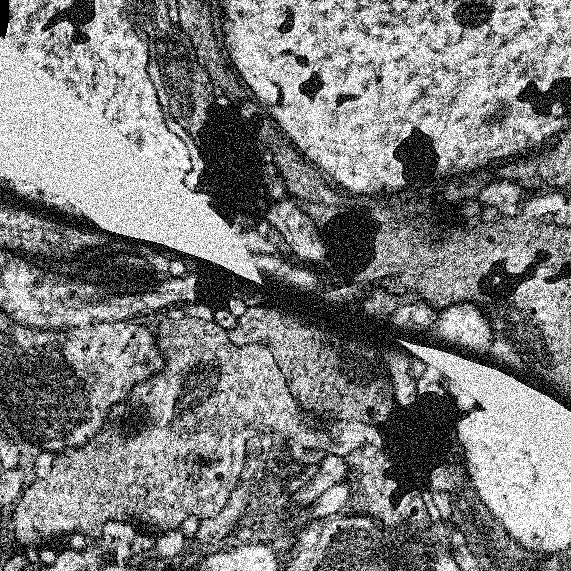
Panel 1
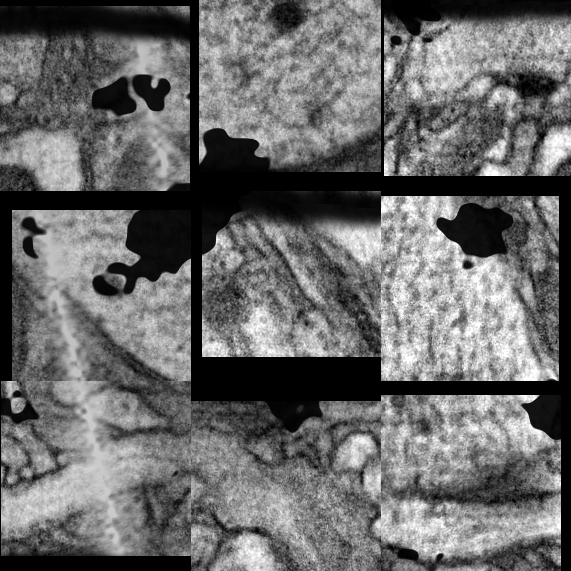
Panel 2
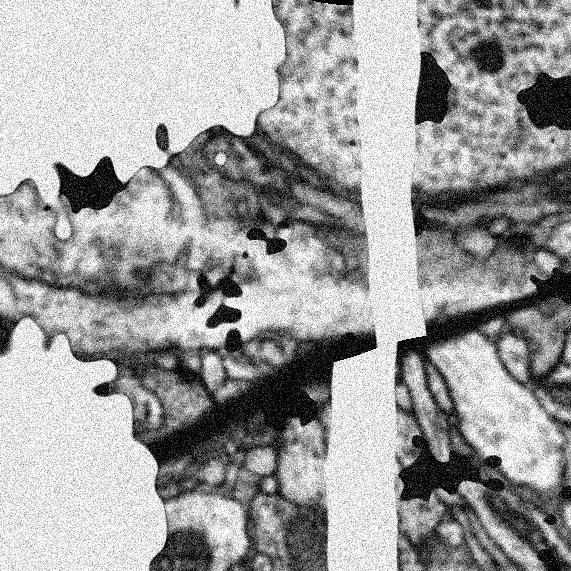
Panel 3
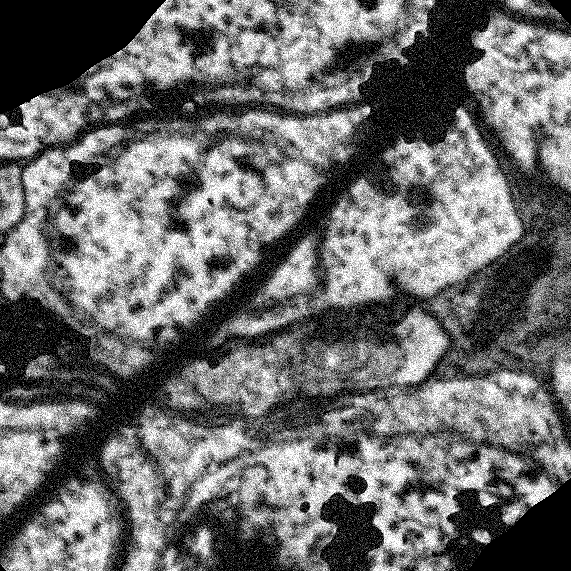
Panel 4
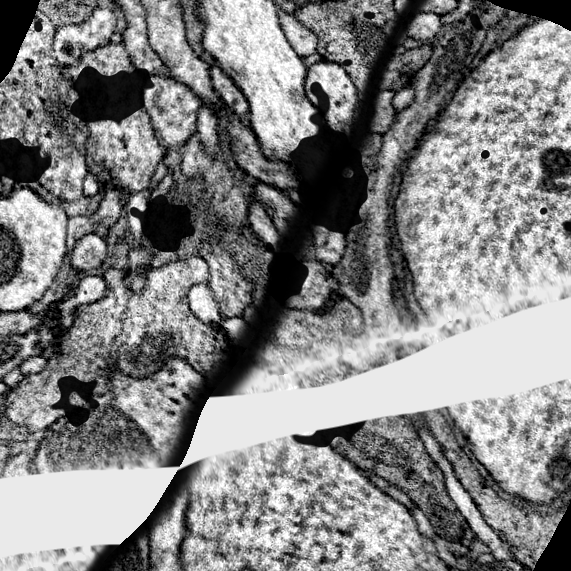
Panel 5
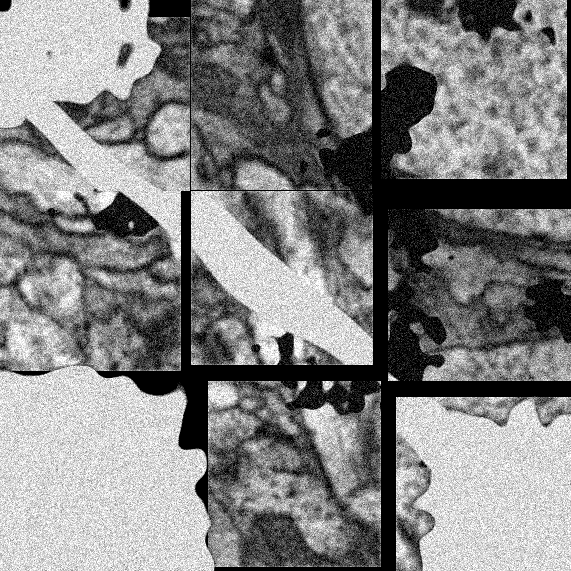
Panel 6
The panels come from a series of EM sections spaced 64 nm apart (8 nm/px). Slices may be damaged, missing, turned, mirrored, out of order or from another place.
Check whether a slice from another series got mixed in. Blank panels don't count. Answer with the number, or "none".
4

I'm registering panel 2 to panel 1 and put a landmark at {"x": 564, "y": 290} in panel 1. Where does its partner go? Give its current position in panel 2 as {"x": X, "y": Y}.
{"x": 344, "y": 541}

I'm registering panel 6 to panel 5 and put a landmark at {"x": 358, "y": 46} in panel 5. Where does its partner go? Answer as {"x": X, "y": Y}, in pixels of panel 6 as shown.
{"x": 165, "y": 74}

